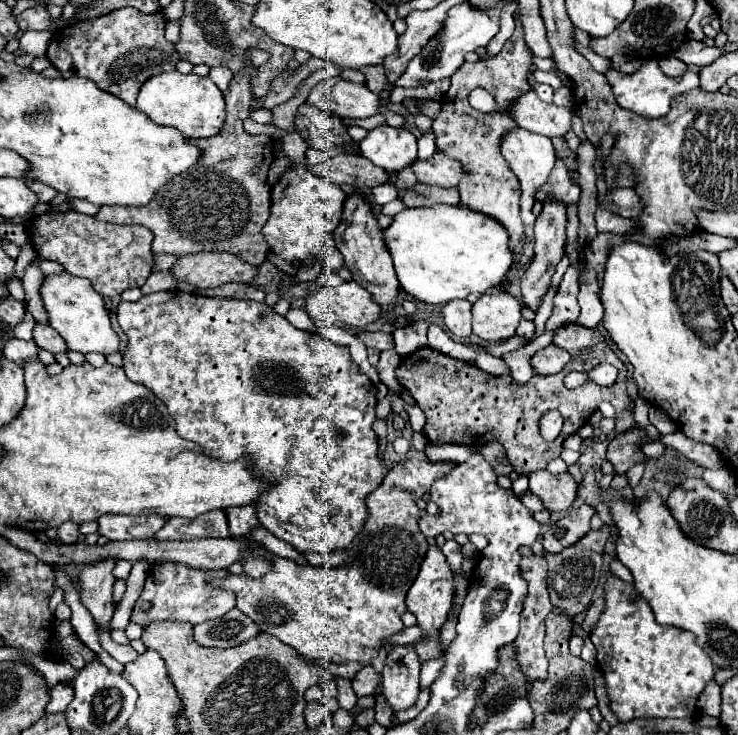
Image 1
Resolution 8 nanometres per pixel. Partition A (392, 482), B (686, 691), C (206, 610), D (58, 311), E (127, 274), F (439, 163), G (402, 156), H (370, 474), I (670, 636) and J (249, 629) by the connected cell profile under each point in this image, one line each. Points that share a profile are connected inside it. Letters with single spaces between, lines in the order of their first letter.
A
B I
C
D
E
F
G
H
J

